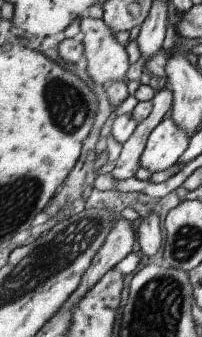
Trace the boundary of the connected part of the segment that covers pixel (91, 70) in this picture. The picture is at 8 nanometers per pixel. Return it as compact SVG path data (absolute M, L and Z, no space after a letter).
M81 16L79 28L88 82L104 86L107 82L125 80L129 66L125 46L117 42L115 34L105 26L102 18Z

